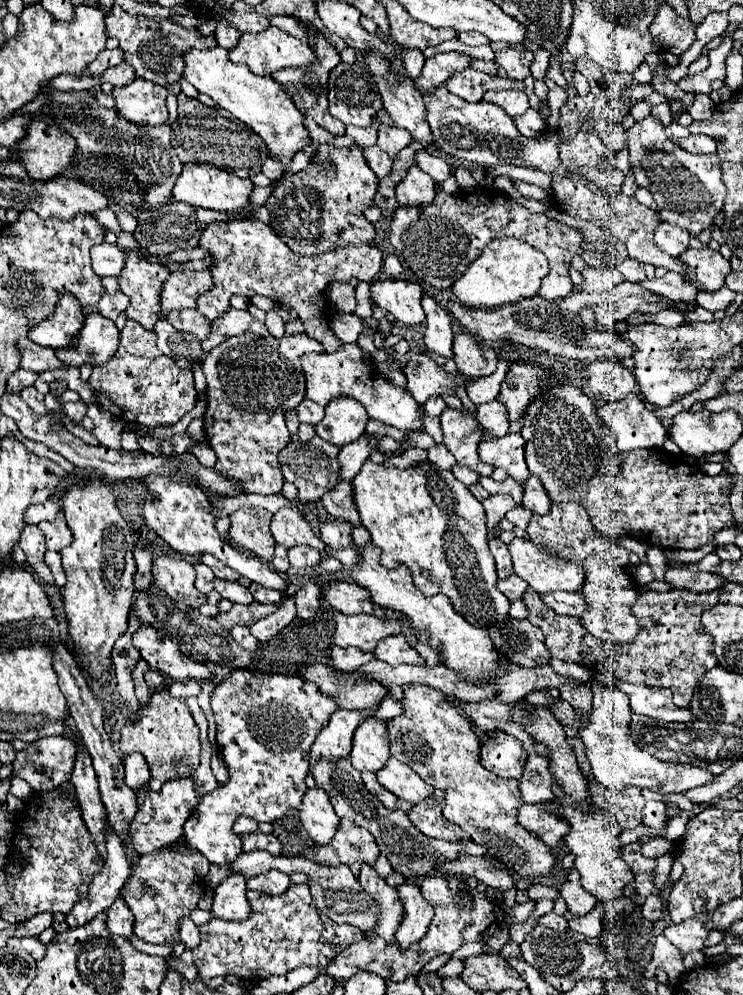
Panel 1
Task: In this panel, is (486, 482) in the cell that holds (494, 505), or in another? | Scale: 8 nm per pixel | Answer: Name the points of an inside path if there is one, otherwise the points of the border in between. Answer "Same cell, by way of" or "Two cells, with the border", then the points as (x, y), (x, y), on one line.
Two cells, with the border (490, 495), (508, 494), (509, 496), (512, 496), (512, 499), (515, 500), (515, 502), (518, 505)

